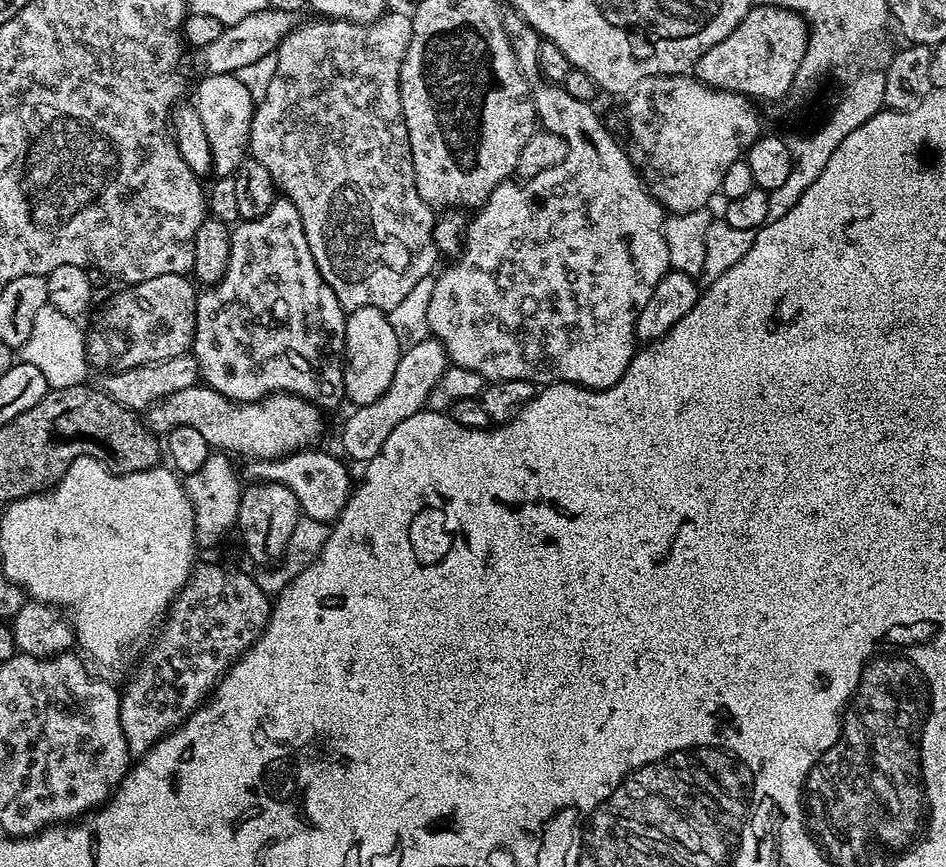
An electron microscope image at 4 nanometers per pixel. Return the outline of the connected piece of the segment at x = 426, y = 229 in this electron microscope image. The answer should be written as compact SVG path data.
M385 11L384 15L372 24L351 24L348 20L316 18L313 24L301 23L293 28L278 45L275 51L277 69L267 87L266 96L255 105L250 126L248 146L251 159L262 162L266 170L270 170L272 181L277 189L294 206L298 206L298 214L302 218L302 230L306 230L306 242L310 242L310 254L314 254L314 262L322 274L322 278L334 290L338 302L345 310L374 306L389 310L398 306L406 294L427 276L433 275L432 267L436 264L438 253L434 242L434 226L437 217L433 208L418 194L418 186L414 182L414 162L410 134L406 130L406 122L402 114L402 98L400 97L400 71L406 50L410 46L412 18L406 11Z

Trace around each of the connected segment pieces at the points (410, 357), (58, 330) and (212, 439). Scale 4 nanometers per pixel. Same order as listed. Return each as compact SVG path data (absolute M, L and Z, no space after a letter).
M429 338L416 346L403 349L397 370L395 370L386 392L368 405L356 406L351 409L353 412L349 414L348 421L345 422L344 429L340 432L340 444L344 447L345 452L343 455L349 461L367 462L372 460L374 454L378 454L382 442L386 442L390 430L394 430L394 426L398 426L398 422L421 412L427 405L430 390L434 390L438 378L442 378L442 374L448 367L450 367L450 361L446 350L435 338Z
M49 303L44 304L34 316L30 338L19 349L18 354L23 363L41 371L49 389L69 389L70 386L81 384L87 379L85 376L90 365L87 359L86 332L79 324L75 317L62 314Z
M197 386L190 390L178 390L178 394L170 394L157 400L146 410L146 423L157 434L166 434L174 430L174 426L194 426L194 430L200 431L202 438L206 438L209 449L223 450L228 454L241 452L247 458L275 459L290 452L311 449L315 445L312 443L319 438L320 431L324 428L324 420L320 416L323 416L321 409L315 404L300 396L294 396L291 392L273 392L263 400L239 404L237 400L218 394L213 388Z

